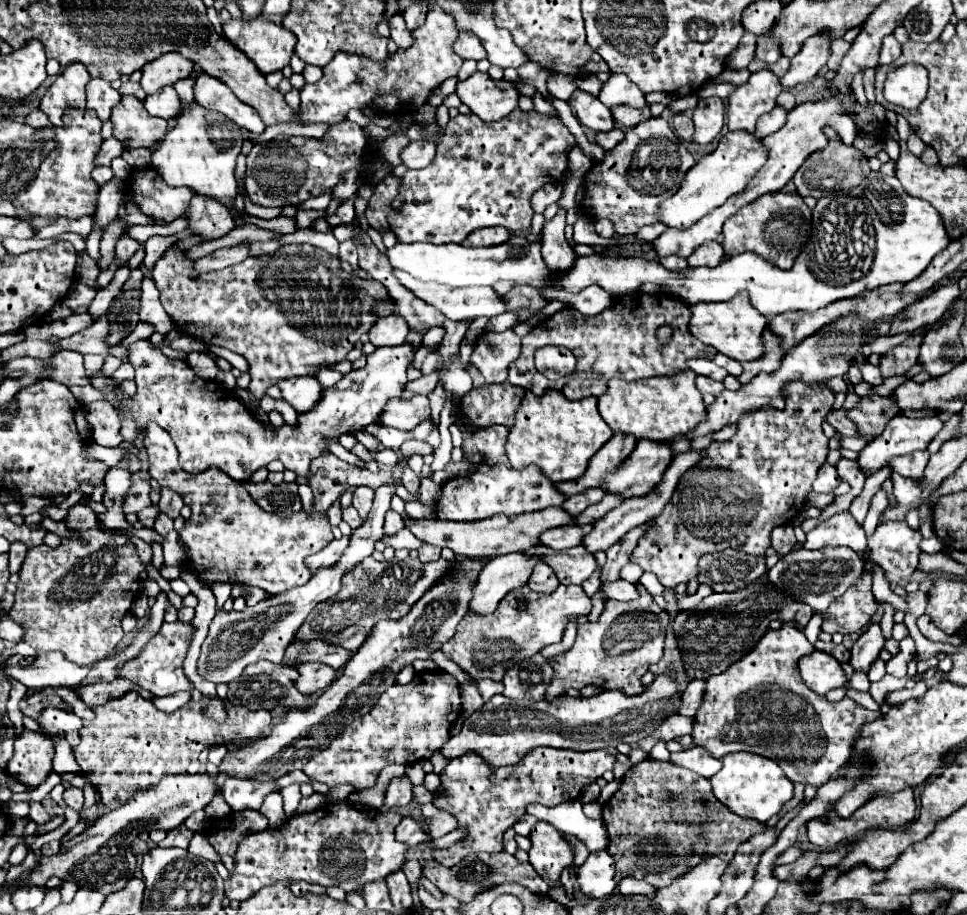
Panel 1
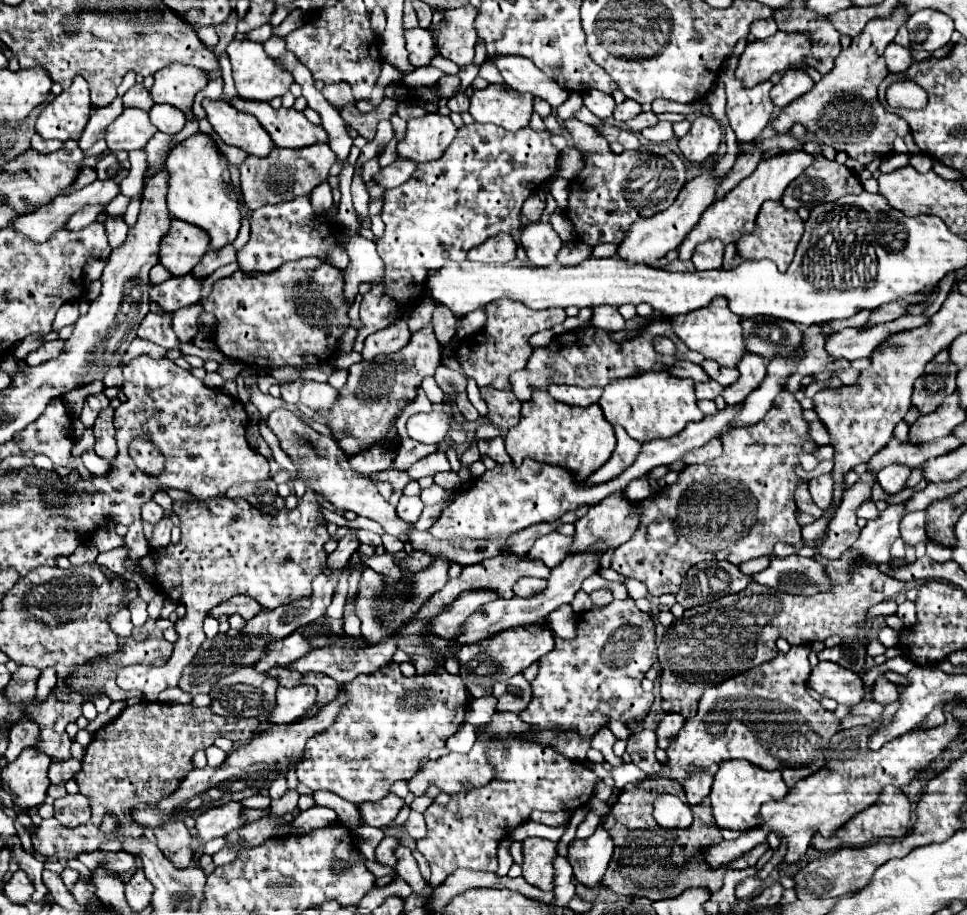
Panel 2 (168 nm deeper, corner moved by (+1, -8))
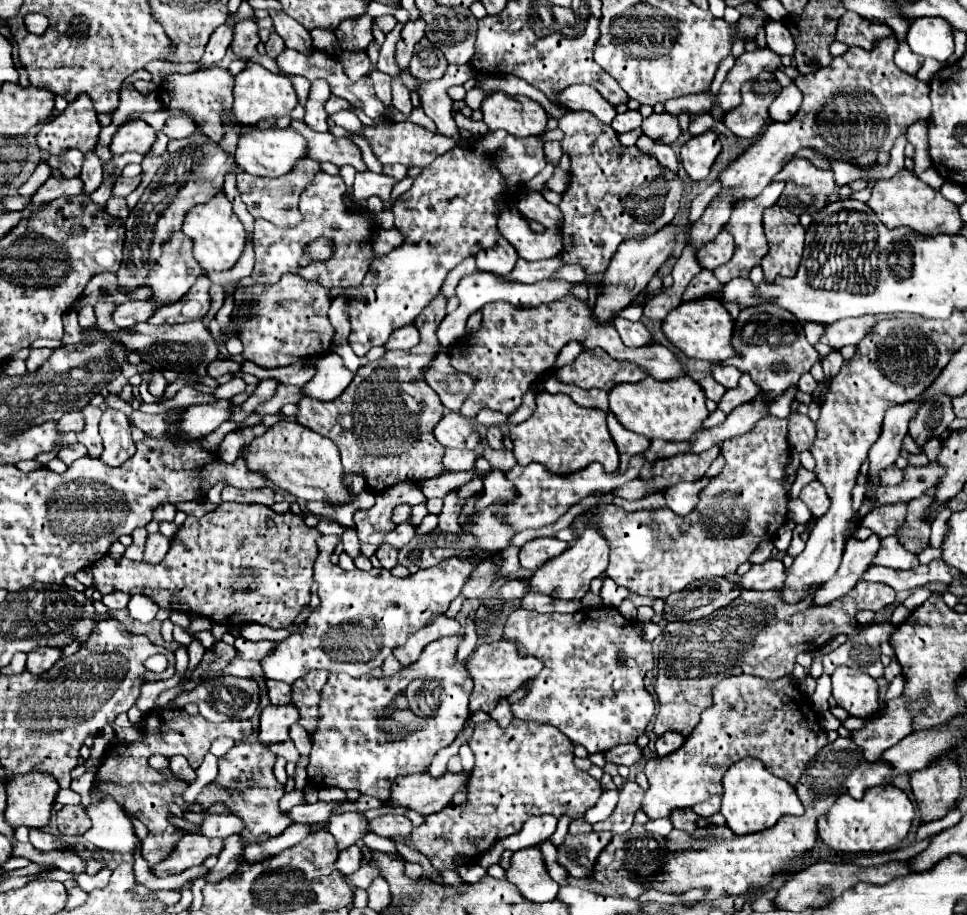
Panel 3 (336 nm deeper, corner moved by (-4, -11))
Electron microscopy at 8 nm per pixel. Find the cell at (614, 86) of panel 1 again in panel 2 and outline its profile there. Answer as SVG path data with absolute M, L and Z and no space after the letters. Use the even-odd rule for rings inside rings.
M625 99L623 103L615 105L613 119L615 119L617 123L623 123L623 121L627 121L627 119L633 119L633 117L637 117L639 113L641 113L641 105L639 105L639 103L635 103L633 99Z

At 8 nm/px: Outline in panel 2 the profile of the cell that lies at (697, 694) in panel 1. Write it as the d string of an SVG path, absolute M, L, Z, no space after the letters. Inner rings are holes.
M669 713L667 717L661 719L661 723L657 727L657 739L659 739L661 749L667 749L671 745L671 739L675 739L675 735L683 727L683 723L685 723L685 717L675 715L675 713Z

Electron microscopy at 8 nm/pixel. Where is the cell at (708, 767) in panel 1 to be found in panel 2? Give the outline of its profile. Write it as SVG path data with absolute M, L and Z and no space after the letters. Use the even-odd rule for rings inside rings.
M691 771L687 779L683 781L683 789L687 795L689 805L697 805L703 801L705 795L709 795L713 783L713 775L707 775L707 771Z

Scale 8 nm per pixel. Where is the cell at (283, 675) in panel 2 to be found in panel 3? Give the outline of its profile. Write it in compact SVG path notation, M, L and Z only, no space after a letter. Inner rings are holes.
M266 680L268 686L268 696L272 704L288 704L290 702L290 686L284 682L276 682L276 680Z

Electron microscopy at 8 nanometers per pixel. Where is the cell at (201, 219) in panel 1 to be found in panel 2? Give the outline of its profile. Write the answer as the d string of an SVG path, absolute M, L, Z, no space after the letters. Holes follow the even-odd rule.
M173 219L159 243L159 261L173 275L187 275L207 253L207 233L201 227Z

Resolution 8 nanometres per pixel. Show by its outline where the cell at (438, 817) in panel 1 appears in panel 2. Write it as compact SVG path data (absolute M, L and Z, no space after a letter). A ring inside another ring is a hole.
M411 811L409 819L407 819L407 823L405 823L405 829L407 829L407 833L409 833L413 839L423 839L423 837L427 835L427 823L425 823L423 815L417 813L417 811Z

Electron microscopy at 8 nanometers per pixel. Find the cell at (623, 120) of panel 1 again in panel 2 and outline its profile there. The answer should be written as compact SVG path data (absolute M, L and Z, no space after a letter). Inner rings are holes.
M649 111L649 113L641 113L641 115L637 115L635 119L629 119L625 125L627 125L629 131L639 133L639 131L643 131L645 127L653 127L655 123L657 123L657 117L655 117L653 111Z

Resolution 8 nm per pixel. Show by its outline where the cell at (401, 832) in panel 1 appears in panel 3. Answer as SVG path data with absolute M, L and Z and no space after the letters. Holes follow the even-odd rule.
M362 864L354 874L348 876L348 882L352 882L352 888L362 888L362 890L366 890L376 876L378 876L378 870L376 870L374 866Z

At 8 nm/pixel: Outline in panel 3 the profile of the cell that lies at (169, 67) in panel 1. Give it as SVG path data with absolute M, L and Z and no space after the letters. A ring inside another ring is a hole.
M212 66L212 68L192 72L192 74L170 74L168 78L162 80L158 98L160 98L162 106L168 110L188 112L188 116L192 120L196 120L196 124L202 128L202 132L210 140L222 142L224 124L226 122L238 124L232 114L232 86L234 86L234 76L226 68Z

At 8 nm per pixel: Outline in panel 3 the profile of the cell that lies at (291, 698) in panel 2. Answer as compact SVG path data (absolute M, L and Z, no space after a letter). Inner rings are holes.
M292 704L286 706L266 706L260 714L258 742L270 746L276 742L288 740L290 724L298 722L298 708Z

